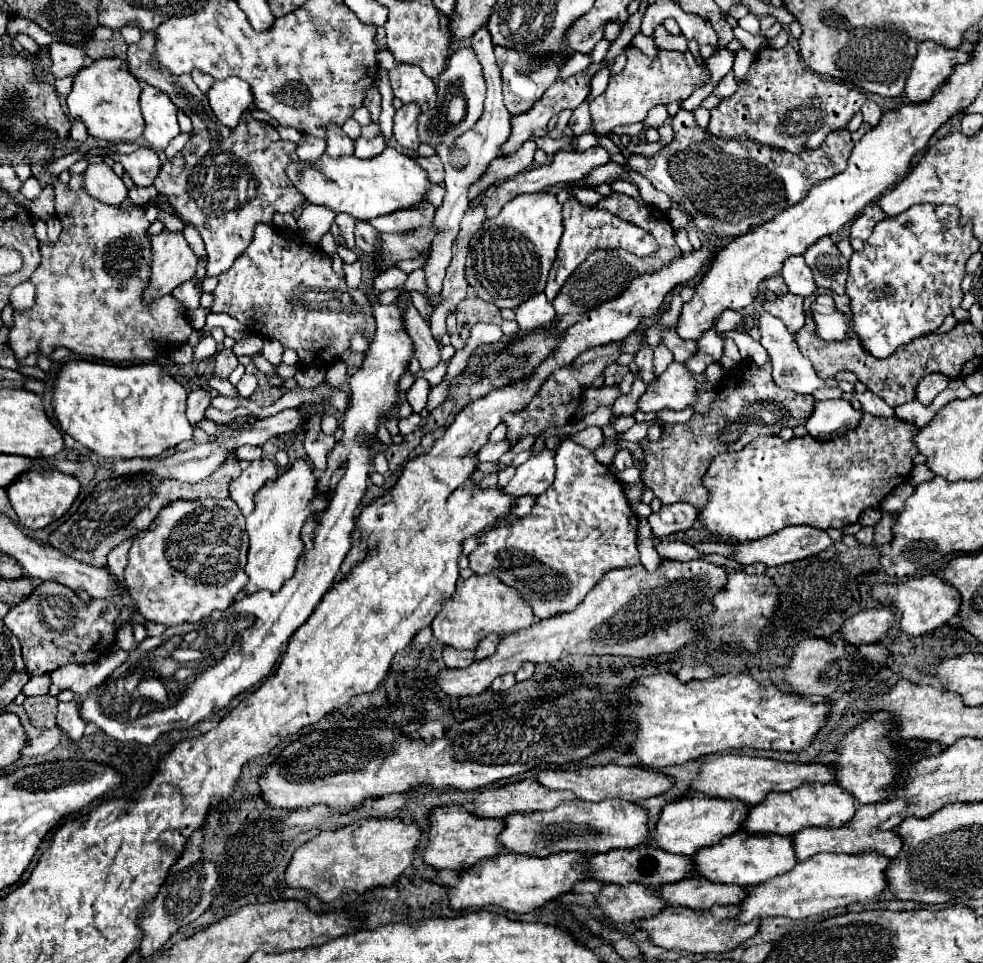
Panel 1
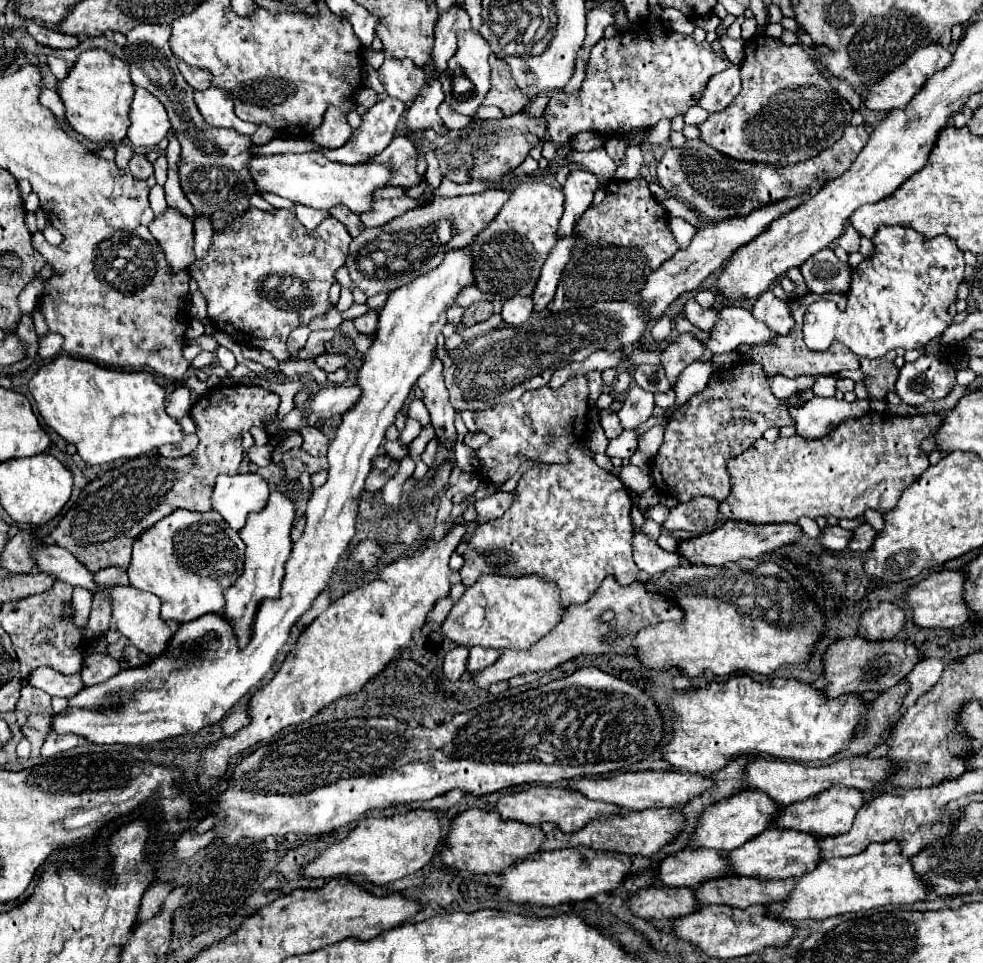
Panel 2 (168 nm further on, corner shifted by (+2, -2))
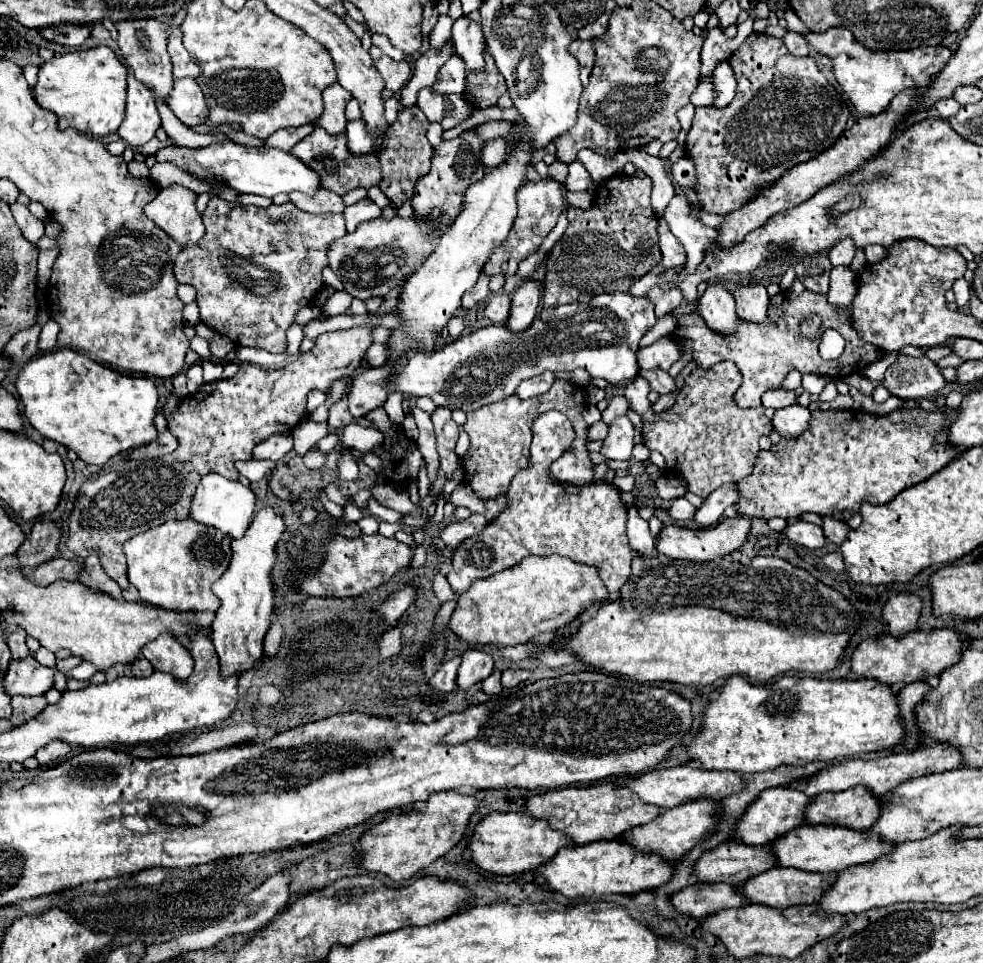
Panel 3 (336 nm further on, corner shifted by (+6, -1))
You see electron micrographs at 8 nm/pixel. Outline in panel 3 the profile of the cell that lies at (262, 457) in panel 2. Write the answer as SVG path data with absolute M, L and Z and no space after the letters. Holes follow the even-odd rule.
M271 435L263 443L257 443L255 445L253 457L255 459L271 459L271 461L277 461L285 453L289 453L291 449L293 449L293 437L291 435Z

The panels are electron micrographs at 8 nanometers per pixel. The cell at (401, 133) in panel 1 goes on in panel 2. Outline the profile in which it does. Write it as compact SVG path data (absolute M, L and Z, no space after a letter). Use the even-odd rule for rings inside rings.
M431 78L419 96L413 100L411 108L407 110L407 132L409 134L419 134L427 128L435 130L439 136L445 136L449 130L443 126L443 120L437 114L439 104L445 100L443 86L437 78Z

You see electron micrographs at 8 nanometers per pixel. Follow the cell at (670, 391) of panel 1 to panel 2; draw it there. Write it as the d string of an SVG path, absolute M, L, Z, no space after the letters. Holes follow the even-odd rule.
M633 386L629 390L629 396L627 396L623 408L617 412L623 430L635 430L639 424L643 424L651 416L653 408L655 408L653 394L639 386Z

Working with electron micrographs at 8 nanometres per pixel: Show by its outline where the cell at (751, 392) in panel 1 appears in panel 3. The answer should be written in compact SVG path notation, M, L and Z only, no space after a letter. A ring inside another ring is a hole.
M731 361L717 363L715 367L709 367L709 369L697 367L685 379L685 385L679 391L675 405L669 411L663 411L659 417L655 417L651 413L651 403L647 399L649 385L643 383L641 377L635 377L631 383L627 383L627 387L623 391L631 409L643 417L645 445L653 451L659 451L665 457L665 471L667 473L681 477L687 483L687 491L691 491L703 499L709 493L713 493L717 487L721 487L725 483L737 483L739 479L749 475L753 469L753 463L755 463L755 455L759 451L759 437L769 435L773 431L773 423L769 417L765 417L763 407L755 407L755 409L735 407L735 399L733 399L735 391L737 391L737 367Z

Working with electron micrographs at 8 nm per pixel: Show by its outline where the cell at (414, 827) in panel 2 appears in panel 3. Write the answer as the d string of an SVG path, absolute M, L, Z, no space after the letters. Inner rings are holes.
M457 791L435 793L427 801L425 811L389 815L387 819L365 831L359 837L361 847L357 849L357 855L353 859L367 871L379 871L393 881L407 881L459 843L469 815L475 813L479 801L481 797L477 795L459 795Z

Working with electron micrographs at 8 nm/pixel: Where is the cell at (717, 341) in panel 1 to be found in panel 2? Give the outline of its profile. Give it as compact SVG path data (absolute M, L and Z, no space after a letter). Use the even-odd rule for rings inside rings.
M693 334L673 336L671 344L667 344L661 354L661 366L665 368L671 384L677 382L677 378L685 370L685 366L695 362L703 354L703 348L705 346Z

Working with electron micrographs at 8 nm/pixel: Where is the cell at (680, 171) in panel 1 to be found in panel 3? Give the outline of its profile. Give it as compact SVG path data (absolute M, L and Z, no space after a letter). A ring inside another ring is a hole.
M681 157L677 163L671 165L671 169L669 169L669 177L671 177L673 183L677 183L679 187L695 189L697 171L695 171L695 165L691 163L691 159L687 159L687 157Z

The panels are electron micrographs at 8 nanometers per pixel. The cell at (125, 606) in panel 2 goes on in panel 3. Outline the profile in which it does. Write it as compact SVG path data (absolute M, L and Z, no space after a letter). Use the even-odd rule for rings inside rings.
M161 633L149 643L149 647L141 649L141 655L153 665L155 671L171 673L177 679L187 679L193 671L189 651L171 633Z

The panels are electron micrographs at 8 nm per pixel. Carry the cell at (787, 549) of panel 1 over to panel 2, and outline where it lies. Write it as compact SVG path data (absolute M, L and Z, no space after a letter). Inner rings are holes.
M727 520L723 526L719 526L713 532L681 540L679 542L679 554L687 558L691 564L707 564L707 566L723 566L727 562L735 562L739 558L753 558L775 550L785 544L793 544L803 536L801 528L797 524L751 524L741 520Z

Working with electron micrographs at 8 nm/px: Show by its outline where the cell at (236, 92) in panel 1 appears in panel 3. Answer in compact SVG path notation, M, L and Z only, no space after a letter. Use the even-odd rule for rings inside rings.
M177 79L169 95L169 109L187 127L203 125L207 121L207 103L195 79Z

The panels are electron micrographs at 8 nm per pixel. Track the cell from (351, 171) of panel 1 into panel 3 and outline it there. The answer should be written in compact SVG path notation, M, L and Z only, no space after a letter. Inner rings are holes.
M233 141L201 147L201 149L189 149L189 147L175 147L167 145L157 151L157 161L173 161L179 169L195 175L195 177L215 177L225 181L229 187L233 187L239 193L257 193L263 197L275 197L279 193L293 193L299 191L303 195L315 195L319 185L319 173L307 167L301 159L295 159L289 151L277 149L277 147L243 147Z

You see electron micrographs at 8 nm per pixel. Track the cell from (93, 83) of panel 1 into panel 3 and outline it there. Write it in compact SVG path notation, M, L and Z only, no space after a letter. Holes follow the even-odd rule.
M107 45L55 55L41 65L33 93L41 107L57 115L59 129L73 127L83 135L105 137L117 133L125 115L127 69Z

